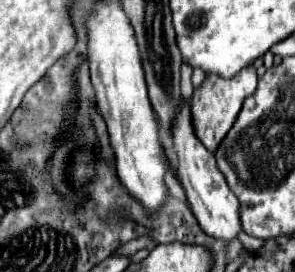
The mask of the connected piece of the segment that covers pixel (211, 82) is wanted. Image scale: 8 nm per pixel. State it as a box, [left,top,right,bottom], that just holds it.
[190,67,256,153]

